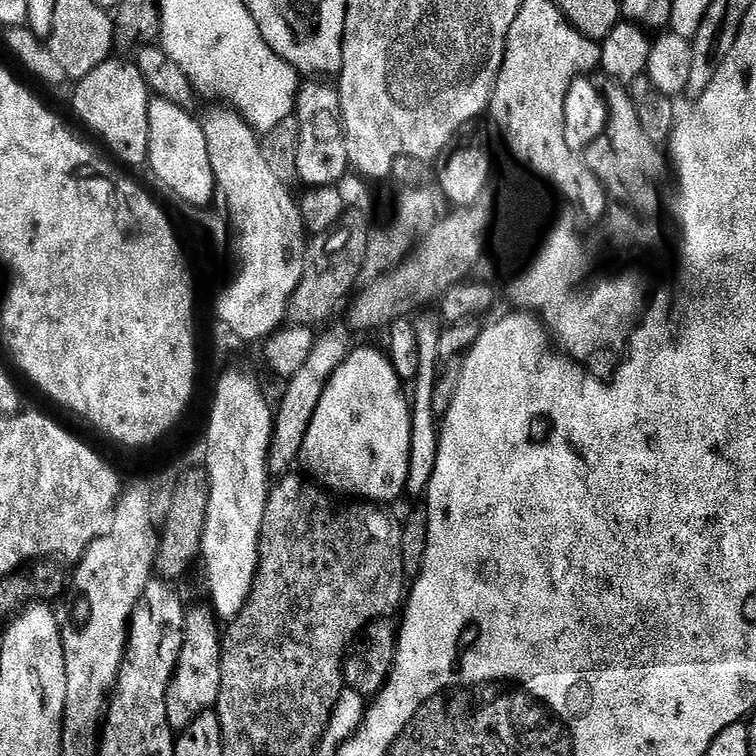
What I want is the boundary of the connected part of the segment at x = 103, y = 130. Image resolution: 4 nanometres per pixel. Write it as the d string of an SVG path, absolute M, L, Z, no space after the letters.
M109 58L102 66L94 66L86 78L75 81L76 93L72 96L72 108L79 118L94 130L122 160L132 166L144 166L149 152L149 103L150 89L142 78L142 70L138 70L135 62L128 58L116 60Z

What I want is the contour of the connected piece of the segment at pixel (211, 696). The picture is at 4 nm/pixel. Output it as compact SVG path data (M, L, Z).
M207 603L204 604L196 604L193 608L191 605L184 613L182 650L176 663L176 672L168 683L166 718L176 734L183 732L184 728L203 712L215 709L218 694L222 690L222 628L219 628L221 625L215 611Z

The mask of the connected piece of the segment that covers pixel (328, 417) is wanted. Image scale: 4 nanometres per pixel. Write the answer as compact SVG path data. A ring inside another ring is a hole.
M353 347L347 358L342 361L330 378L326 390L322 394L322 400L318 402L318 410L314 410L314 418L306 430L306 442L302 442L302 450L298 457L299 463L308 467L307 475L313 481L319 482L325 489L336 494L343 494L348 498L359 498L365 502L375 502L381 506L391 505L391 500L396 500L405 495L410 474L410 430L412 429L412 409L409 397L406 395L405 385L398 378L394 366L389 362L387 355L376 348Z

